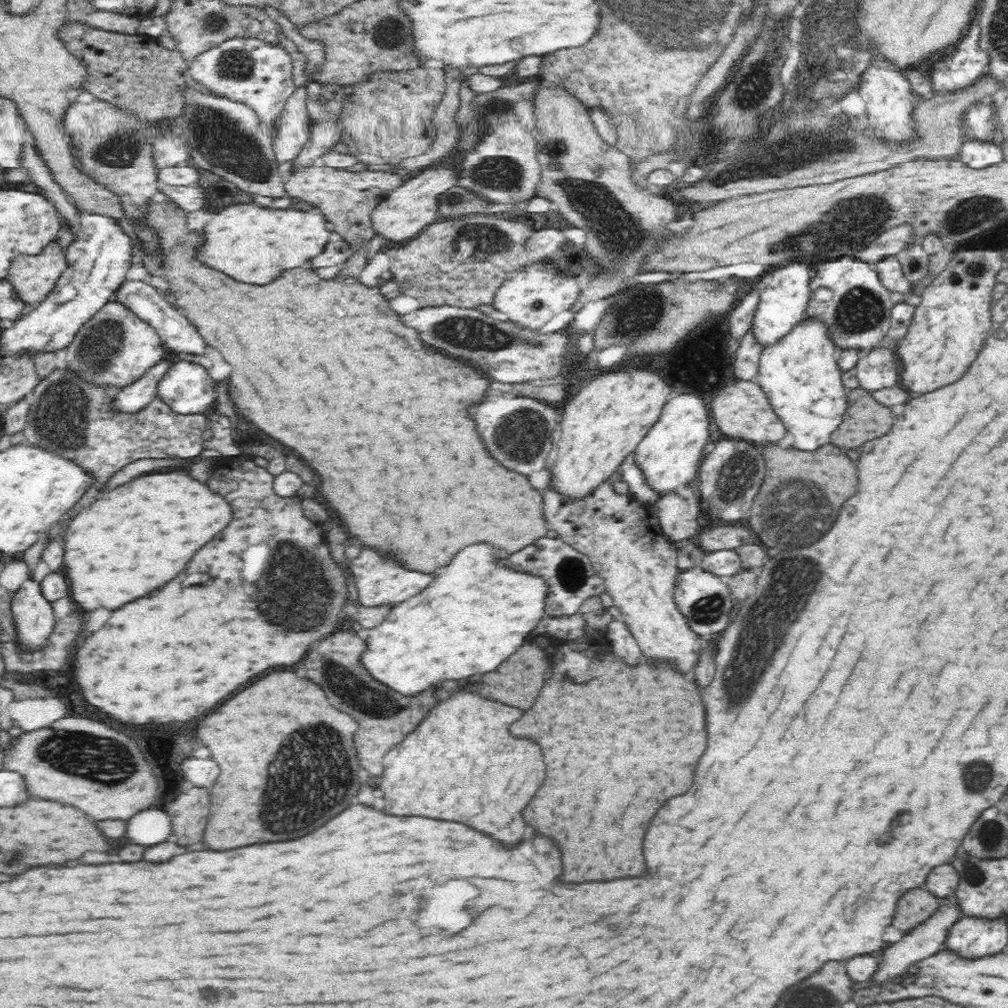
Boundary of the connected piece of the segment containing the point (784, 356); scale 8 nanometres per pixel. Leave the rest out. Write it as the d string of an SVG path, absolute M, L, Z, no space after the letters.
M804 316L790 332L762 347L752 380L768 394L776 414L794 437L792 446L798 450L813 451L830 443L832 433L842 422L848 390L840 377L839 350L828 324L819 317L808 316Z

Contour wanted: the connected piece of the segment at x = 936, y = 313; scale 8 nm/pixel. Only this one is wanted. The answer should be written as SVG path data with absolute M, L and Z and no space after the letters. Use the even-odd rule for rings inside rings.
M986 231L980 237L975 237L966 243L961 243L958 252L954 254L948 266L934 278L933 282L926 286L922 292L922 301L915 306L915 311L906 336L901 343L895 346L900 370L900 386L910 388L912 392L930 392L938 386L950 384L952 380L958 380L962 372L968 368L968 364L976 358L978 350L982 348L982 342L990 330L990 308L994 300L992 294L997 285L996 275L1003 269L1006 256L994 248L986 248Z

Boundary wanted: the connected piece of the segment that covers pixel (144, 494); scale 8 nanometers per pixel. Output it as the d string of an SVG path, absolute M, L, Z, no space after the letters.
M182 470L146 474L116 486L65 524L63 566L70 580L71 596L86 610L94 610L98 606L120 608L172 580L194 556L194 552L210 542L230 522L232 506L228 500L212 492L208 484L184 474Z

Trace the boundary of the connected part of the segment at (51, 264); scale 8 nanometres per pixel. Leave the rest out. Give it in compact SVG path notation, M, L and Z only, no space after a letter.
M52 239L36 256L20 254L10 264L8 279L18 299L25 303L42 302L52 292L68 262L57 239Z

